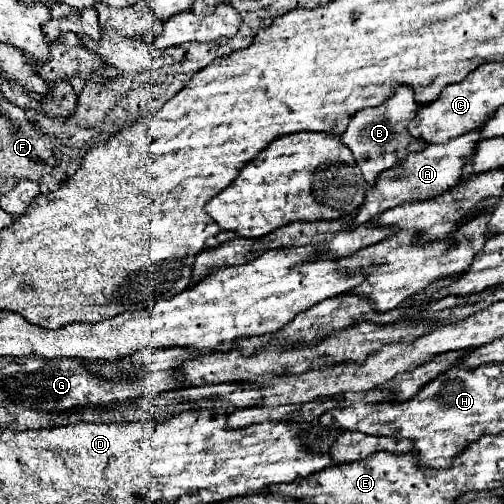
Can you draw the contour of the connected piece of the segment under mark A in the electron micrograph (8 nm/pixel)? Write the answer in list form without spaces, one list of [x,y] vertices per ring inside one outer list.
[[[478,130],[466,132],[454,140],[450,140],[450,144],[428,144],[426,150],[410,154],[404,158],[402,164],[396,164],[390,170],[380,172],[376,184],[372,184],[366,190],[366,200],[360,204],[356,216],[350,220],[348,228],[358,228],[370,220],[374,220],[380,212],[394,208],[398,204],[404,202],[412,202],[412,200],[430,200],[438,194],[444,194],[446,190],[454,188],[458,184],[458,176],[462,176],[462,164],[466,162],[466,156],[470,156],[470,152],[474,150],[474,144],[480,140]]]

